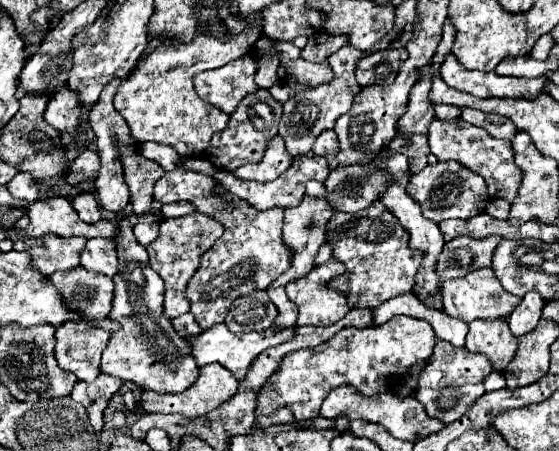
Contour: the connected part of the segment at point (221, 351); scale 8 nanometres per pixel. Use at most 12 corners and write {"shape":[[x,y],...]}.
{"shape":[[225,324],[189,338],[199,366],[221,364],[237,380],[295,328],[233,334]]}

